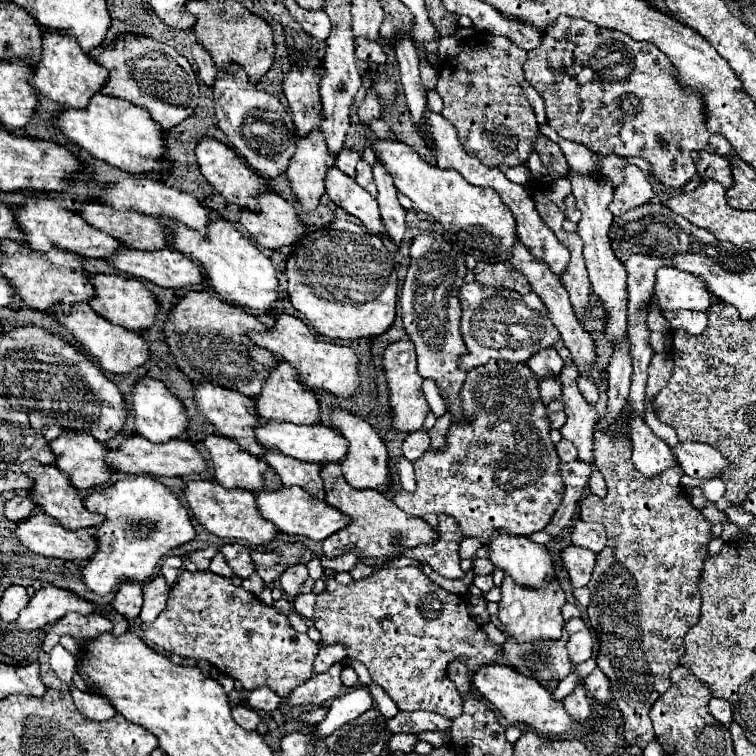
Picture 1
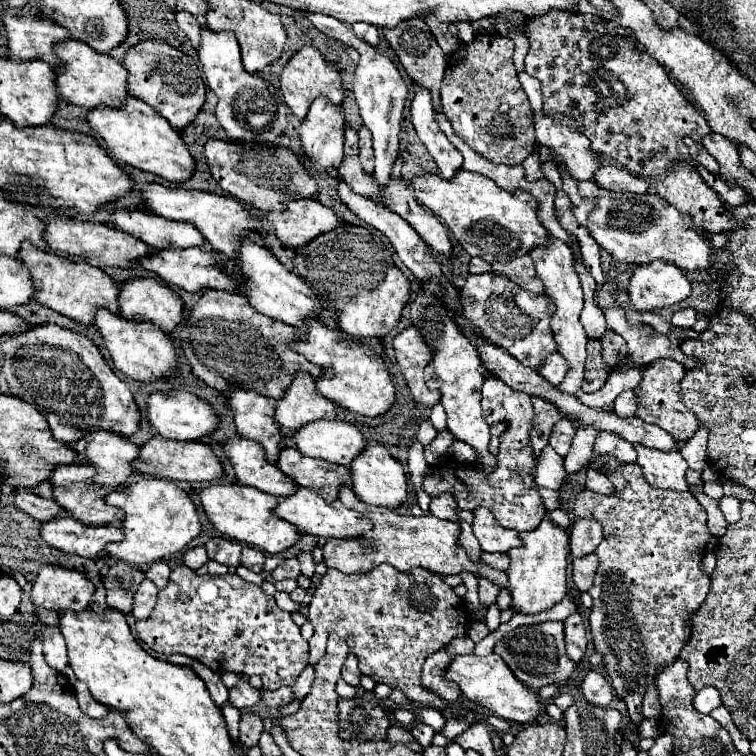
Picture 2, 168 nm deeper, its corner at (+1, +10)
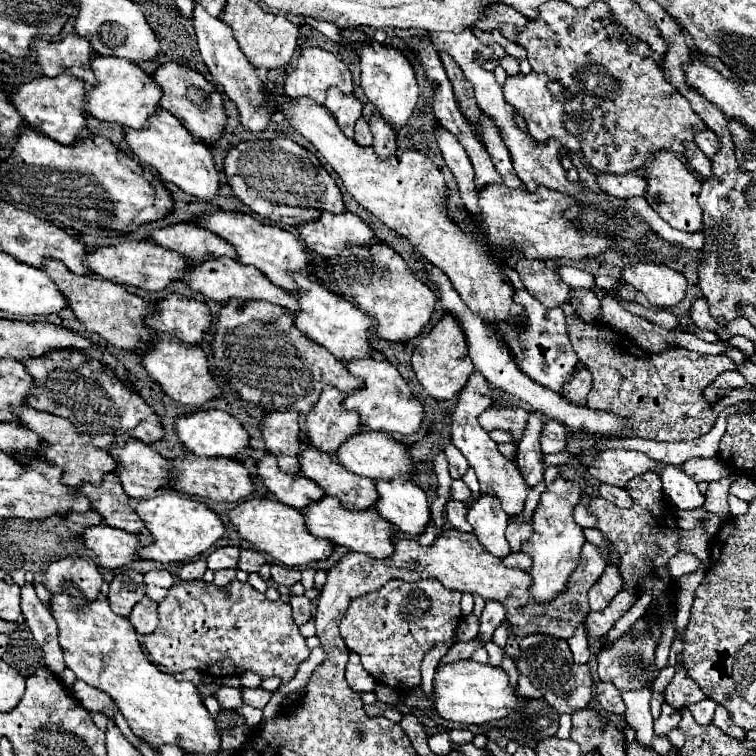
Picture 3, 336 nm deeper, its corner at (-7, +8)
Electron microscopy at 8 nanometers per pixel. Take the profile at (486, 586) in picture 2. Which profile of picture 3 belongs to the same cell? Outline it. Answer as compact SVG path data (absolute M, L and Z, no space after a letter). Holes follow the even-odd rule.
M489 600L485 604L485 610L479 618L479 634L477 638L481 640L481 644L487 644L493 640L493 632L495 628L505 620L505 608L501 602L495 602L495 600Z

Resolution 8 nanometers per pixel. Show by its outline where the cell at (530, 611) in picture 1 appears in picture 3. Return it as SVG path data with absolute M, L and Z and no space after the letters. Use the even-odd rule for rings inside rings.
M557 476L551 484L547 484L547 490L541 494L539 504L533 512L533 534L521 546L521 550L533 558L533 568L529 570L529 574L533 578L531 594L537 602L553 600L567 584L571 572L577 568L579 552L581 546L585 544L583 528L573 520L573 508L579 504L579 498L581 498L579 484L565 480L563 476Z

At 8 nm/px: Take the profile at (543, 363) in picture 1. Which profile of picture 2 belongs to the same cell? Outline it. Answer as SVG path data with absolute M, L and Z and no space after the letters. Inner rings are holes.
M557 352L549 354L549 358L545 358L545 362L541 362L541 370L539 370L539 374L553 386L561 384L561 380L565 378L565 372L567 372L567 362Z

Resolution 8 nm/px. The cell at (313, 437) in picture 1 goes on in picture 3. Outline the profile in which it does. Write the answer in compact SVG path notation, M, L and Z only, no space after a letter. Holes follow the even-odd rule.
M363 430L355 436L351 436L339 450L337 450L337 460L353 474L365 476L371 480L393 480L397 476L409 476L415 474L417 468L407 452L407 448L401 446L393 436L385 432L373 432L373 430Z

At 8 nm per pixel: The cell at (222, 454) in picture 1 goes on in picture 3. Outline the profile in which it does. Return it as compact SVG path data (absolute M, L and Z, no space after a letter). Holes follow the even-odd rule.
M267 454L259 464L257 464L259 478L267 486L267 490L283 504L303 510L311 502L317 502L325 496L325 492L313 484L313 480L307 480L303 476L293 476L293 474L283 474L277 458L273 454Z

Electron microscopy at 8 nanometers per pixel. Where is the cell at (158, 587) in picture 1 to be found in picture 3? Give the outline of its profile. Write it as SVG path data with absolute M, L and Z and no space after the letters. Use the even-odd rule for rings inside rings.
M143 598L133 606L129 622L137 630L137 634L149 634L157 628L157 604Z

